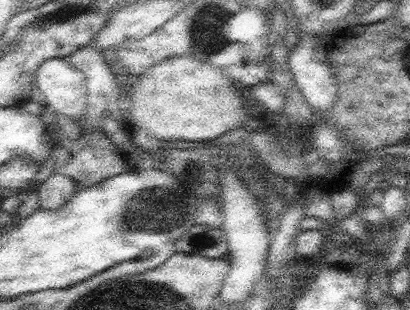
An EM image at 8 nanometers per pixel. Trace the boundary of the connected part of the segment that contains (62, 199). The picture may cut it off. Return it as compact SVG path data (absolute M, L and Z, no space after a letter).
M50 175L38 188L38 210L58 210L70 202L78 191L77 182L64 175Z

